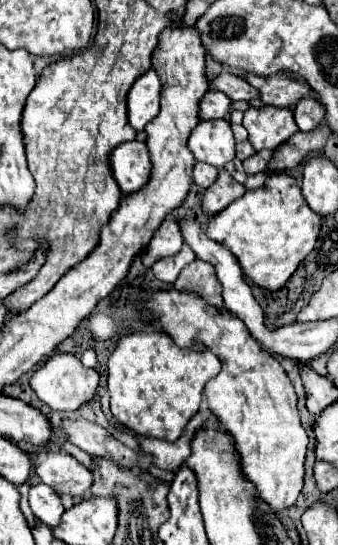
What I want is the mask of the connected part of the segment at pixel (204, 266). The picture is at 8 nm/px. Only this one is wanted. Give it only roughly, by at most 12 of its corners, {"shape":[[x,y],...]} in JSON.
{"shape":[[188,263],[174,287],[198,291],[222,307],[222,285],[210,263]]}

